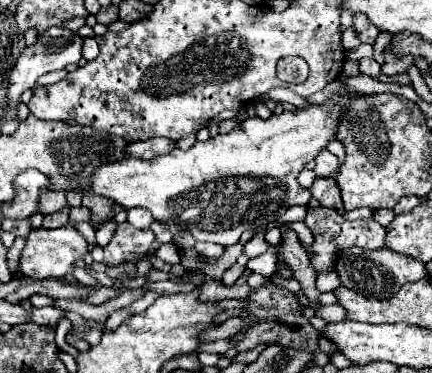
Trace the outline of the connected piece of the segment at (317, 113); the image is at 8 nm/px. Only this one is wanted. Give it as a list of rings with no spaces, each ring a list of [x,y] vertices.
[[[341,87],[335,91],[325,103],[313,107],[299,107],[295,111],[283,111],[279,115],[271,115],[269,119],[245,119],[241,125],[233,127],[229,133],[219,133],[217,137],[201,143],[197,141],[191,149],[181,151],[173,149],[167,155],[153,159],[137,159],[127,157],[117,163],[101,165],[93,175],[91,193],[113,199],[125,209],[143,207],[153,213],[159,223],[175,225],[177,229],[189,231],[197,241],[211,241],[223,247],[239,243],[239,237],[245,231],[253,231],[269,225],[271,219],[281,217],[293,205],[307,205],[311,195],[309,189],[303,189],[297,183],[297,175],[301,169],[313,161],[323,149],[327,149],[329,141],[337,139],[337,127],[341,117],[349,111],[349,103],[355,97],[367,97],[357,91],[349,91]]]

